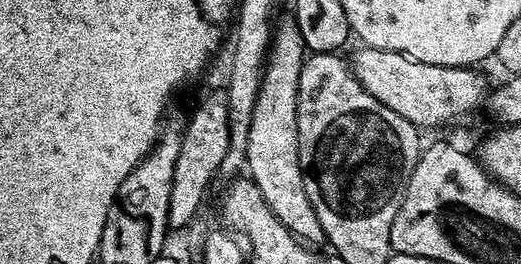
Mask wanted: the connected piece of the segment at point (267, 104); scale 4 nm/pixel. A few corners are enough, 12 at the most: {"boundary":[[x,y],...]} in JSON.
{"boundary":[[277,19],[245,169],[300,242],[326,242],[298,151],[306,45]]}

